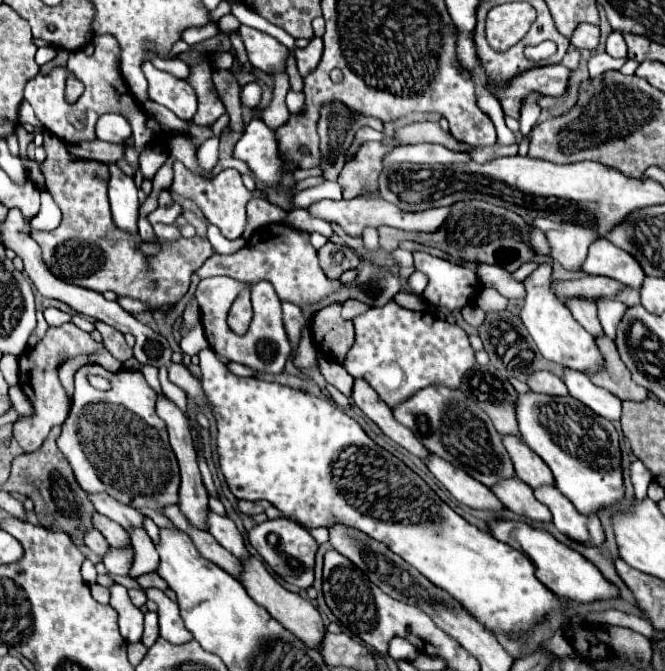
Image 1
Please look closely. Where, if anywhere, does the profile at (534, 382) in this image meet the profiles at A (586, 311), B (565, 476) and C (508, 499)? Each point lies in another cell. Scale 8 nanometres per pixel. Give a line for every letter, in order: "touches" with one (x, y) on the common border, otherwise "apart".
A: apart
B: touches (548, 393)
C: apart

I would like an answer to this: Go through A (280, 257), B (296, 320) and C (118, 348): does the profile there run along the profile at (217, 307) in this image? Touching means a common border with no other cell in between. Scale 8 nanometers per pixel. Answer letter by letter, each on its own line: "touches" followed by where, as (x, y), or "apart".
A: touches (227, 277)
B: touches (284, 326)
C: apart

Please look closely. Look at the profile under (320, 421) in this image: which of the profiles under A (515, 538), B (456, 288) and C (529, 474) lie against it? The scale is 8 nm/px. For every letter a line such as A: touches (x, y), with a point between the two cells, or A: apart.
A: touches (529, 561)
B: apart
C: apart

